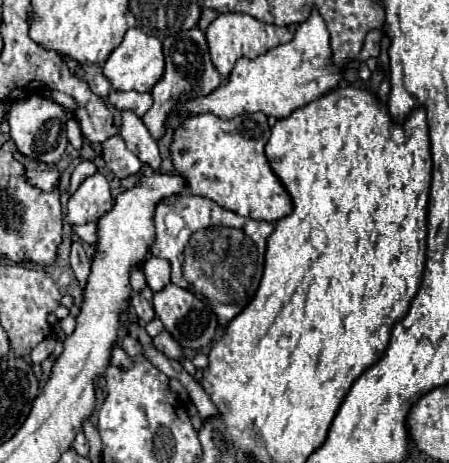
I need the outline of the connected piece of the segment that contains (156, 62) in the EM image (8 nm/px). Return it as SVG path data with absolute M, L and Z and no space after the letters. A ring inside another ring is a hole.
M139 28L127 30L123 42L109 54L103 74L109 78L113 88L117 90L137 90L137 92L147 92L159 78L163 76L163 46L155 36L143 34Z

